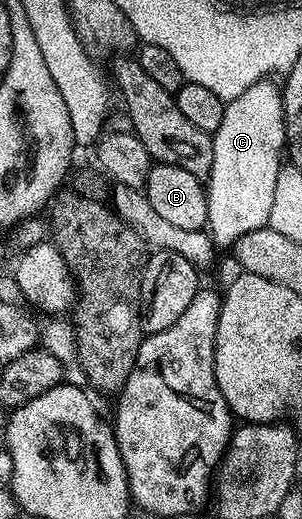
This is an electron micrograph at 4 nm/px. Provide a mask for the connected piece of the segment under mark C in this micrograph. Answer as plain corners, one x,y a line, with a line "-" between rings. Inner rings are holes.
272,81
255,83
250,89
239,92
233,103
229,102
224,109
222,125
212,135
214,145
214,161
206,180
208,192
208,225
213,243
217,248
231,248
238,237
246,237
246,233
254,233
254,229
268,226
270,205
274,205
274,185
278,185
278,173
282,170
282,162
286,155
284,142
284,96
281,88

